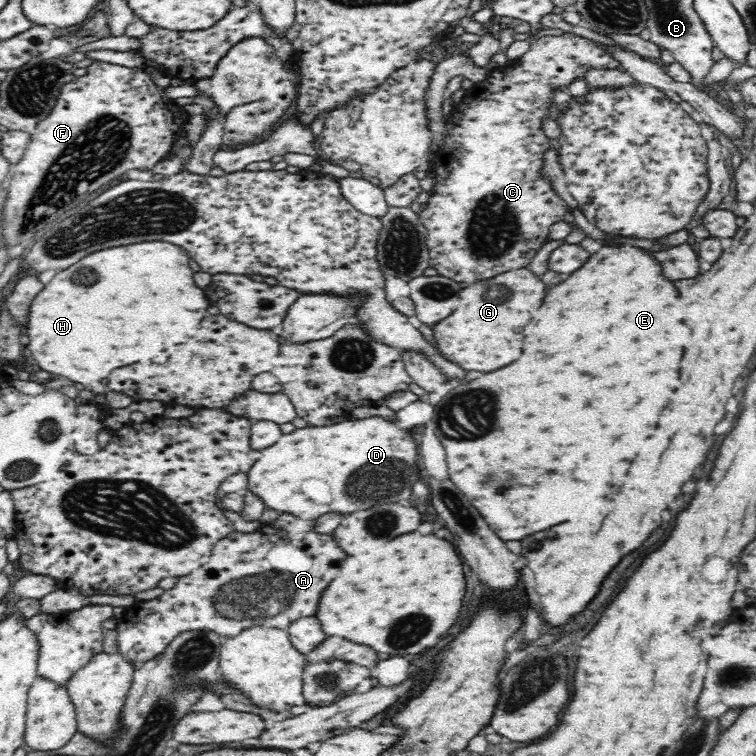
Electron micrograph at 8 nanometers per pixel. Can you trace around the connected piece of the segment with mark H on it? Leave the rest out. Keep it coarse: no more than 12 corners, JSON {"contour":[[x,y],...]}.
{"contour":[[94,252],[32,300],[42,370],[100,394],[206,316],[186,252]]}

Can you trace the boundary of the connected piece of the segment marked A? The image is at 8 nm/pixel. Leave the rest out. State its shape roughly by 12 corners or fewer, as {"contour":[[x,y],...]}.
{"contour":[[280,513],[118,619],[134,667],[189,630],[315,614],[348,553]]}

